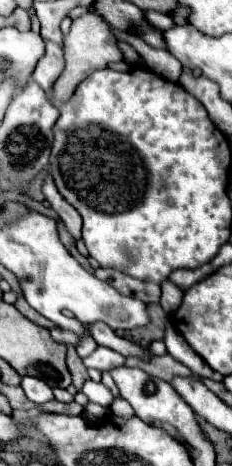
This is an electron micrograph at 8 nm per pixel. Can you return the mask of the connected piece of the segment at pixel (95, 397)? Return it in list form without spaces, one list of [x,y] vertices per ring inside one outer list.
[[[87,380],[87,382],[83,384],[81,392],[83,392],[83,394],[85,394],[85,396],[91,400],[91,402],[101,404],[101,406],[105,406],[105,408],[109,408],[109,404],[111,404],[111,400],[113,400],[111,390],[109,390],[105,384],[101,384],[101,382]]]

